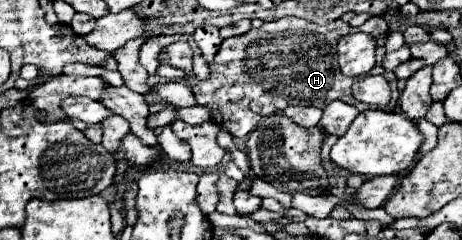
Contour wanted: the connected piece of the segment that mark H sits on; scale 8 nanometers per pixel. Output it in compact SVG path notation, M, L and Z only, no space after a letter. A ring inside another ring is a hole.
M298 17L276 19L258 29L250 29L244 35L224 39L220 53L216 53L216 59L210 63L210 77L202 81L190 73L186 83L192 87L198 105L210 107L212 121L232 133L232 137L246 137L256 129L262 117L280 113L290 105L324 109L328 103L340 99L354 105L358 111L366 111L366 105L356 101L350 93L354 79L342 75L336 59L338 39L356 31L384 37L388 33L388 23L384 19L368 19L362 27L354 29L342 19L322 27ZM252 101L262 105L260 113L250 111Z

